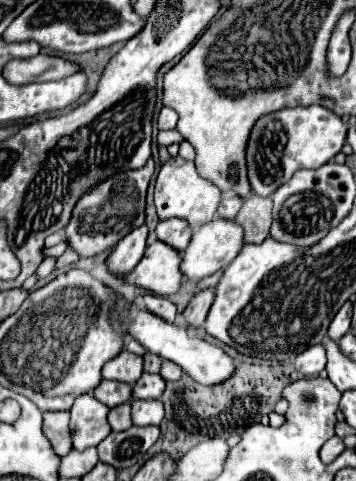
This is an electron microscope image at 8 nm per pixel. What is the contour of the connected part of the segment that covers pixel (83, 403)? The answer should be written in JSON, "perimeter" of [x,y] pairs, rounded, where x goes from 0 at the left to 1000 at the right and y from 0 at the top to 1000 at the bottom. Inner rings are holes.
{"perimeter":[[[258,815],[225,819],[197,848],[202,873],[197,873],[197,894],[202,894],[202,919],[213,936],[242,936],[253,927],[275,927],[303,898],[315,894],[303,886],[303,844],[292,844]]]}

